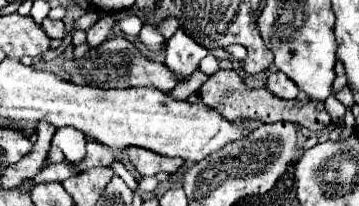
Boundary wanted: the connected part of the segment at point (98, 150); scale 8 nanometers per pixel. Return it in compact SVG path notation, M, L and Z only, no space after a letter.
M87 142L87 156L79 166L79 172L85 172L93 166L111 166L113 160L121 160L121 156L109 148L105 148L103 144L97 144L97 142Z

